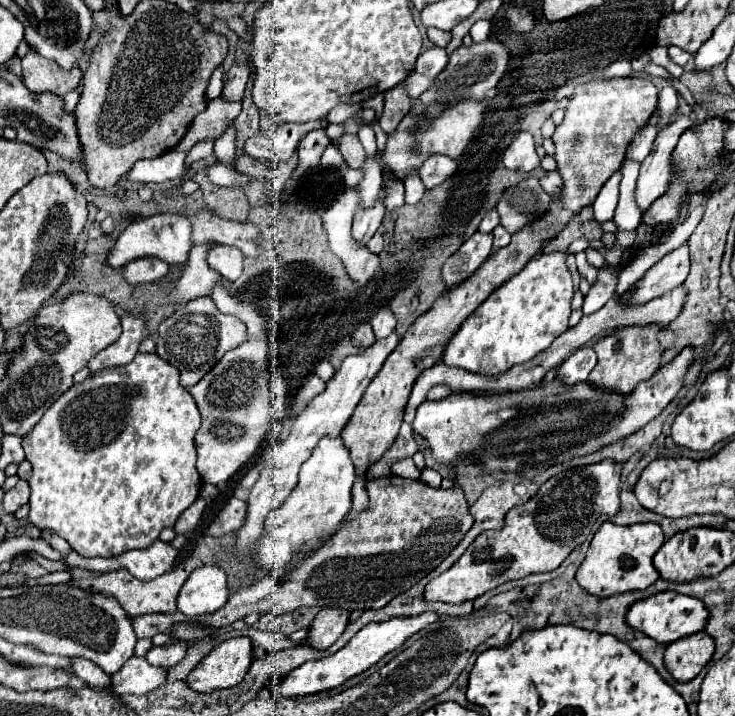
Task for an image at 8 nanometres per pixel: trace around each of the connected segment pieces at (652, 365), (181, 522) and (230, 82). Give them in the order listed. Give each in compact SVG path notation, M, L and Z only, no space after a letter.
M633 325L613 335L601 337L593 347L599 361L587 381L603 389L619 389L621 393L631 393L637 387L637 383L653 377L661 367L663 349L659 343L659 333L661 333L659 325Z
M197 499L189 509L185 509L181 513L181 517L177 519L177 523L175 523L175 533L177 535L185 535L185 533L193 531L197 521L199 521L199 517L201 517L201 513L203 513L203 509L205 509L205 501L203 499Z
M235 61L227 73L227 83L223 87L223 97L229 101L235 99L243 99L243 91L245 91L245 83L249 79L249 65Z

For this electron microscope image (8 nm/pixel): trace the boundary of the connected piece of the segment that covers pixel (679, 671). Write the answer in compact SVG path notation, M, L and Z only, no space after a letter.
M693 633L665 647L665 667L675 681L687 683L707 665L715 651L715 643L707 633Z

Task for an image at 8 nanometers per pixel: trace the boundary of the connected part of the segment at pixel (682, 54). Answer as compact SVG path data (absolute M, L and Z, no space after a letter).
M670 46L667 47L667 49L668 55L672 61L674 61L676 64L679 64L680 66L684 66L690 59L691 55L677 46Z

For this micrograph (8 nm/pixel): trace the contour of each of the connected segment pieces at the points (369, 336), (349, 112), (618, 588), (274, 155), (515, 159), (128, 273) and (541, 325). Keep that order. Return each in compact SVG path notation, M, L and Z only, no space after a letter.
M359 323L359 325L355 327L355 331L351 333L351 341L353 341L353 345L359 347L359 349L365 349L365 347L373 345L375 335L373 335L371 325L369 325L369 323Z
M339 103L339 105L335 105L335 107L329 111L327 121L329 121L329 123L343 123L345 119L355 117L355 113L357 113L359 109L361 109L359 103Z
M603 523L587 549L587 555L577 569L577 583L595 597L609 597L615 593L647 589L659 579L653 567L653 555L663 545L663 531L655 523L635 523L635 525L615 525Z
M319 119L309 123L285 123L267 131L259 131L245 141L243 151L245 155L261 161L285 161L297 149L299 141L317 127L327 127L327 121Z
M519 131L505 149L501 161L505 169L513 171L533 171L535 167L539 167L539 155L535 153L533 135L527 131Z
M145 257L145 261L131 261L125 267L125 279L133 285L155 283L163 275L167 275L167 271L169 271L169 265L165 265L165 261L149 261L149 257Z
M563 251L539 253L519 275L495 289L449 341L443 353L445 365L455 365L473 373L481 373L482 369L487 375L497 375L513 365L531 361L537 353L547 349L569 327L573 283L565 259L567 253Z

